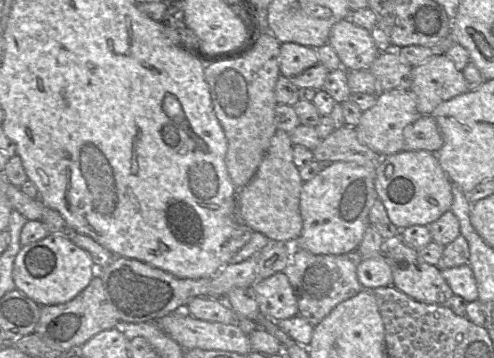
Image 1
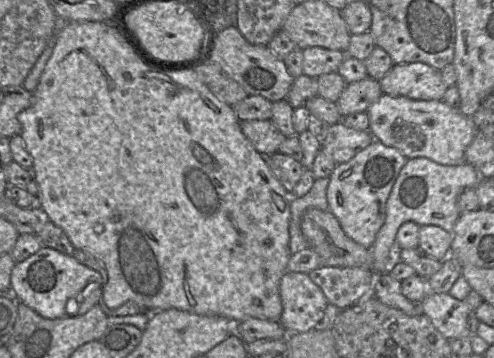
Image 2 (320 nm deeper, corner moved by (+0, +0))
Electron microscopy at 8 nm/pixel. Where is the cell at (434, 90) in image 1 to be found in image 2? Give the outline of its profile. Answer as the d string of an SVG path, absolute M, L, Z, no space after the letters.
M421 62L394 65L379 83L383 94L415 100L443 100L448 88L441 70Z

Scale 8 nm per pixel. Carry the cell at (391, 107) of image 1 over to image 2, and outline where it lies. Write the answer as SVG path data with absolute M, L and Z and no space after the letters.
M340 121L331 125L321 144L322 150L330 154L337 164L341 164L351 160L374 140L369 130L355 130Z

